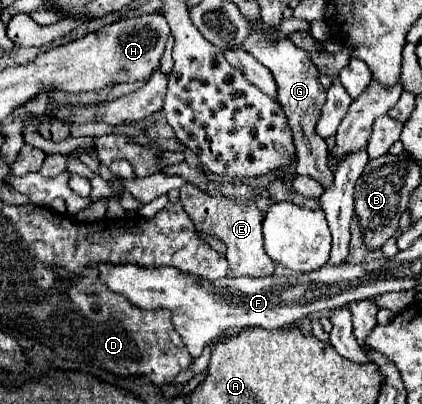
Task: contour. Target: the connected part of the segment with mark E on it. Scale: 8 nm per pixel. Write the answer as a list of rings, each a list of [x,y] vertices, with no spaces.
[[[186,184],[180,188],[180,202],[184,206],[184,210],[188,212],[188,216],[192,218],[196,230],[218,236],[226,246],[226,260],[228,260],[228,278],[238,278],[238,276],[254,276],[254,278],[262,278],[262,276],[272,276],[274,274],[274,262],[268,258],[268,254],[264,252],[262,246],[262,214],[256,206],[258,200],[268,198],[268,192],[258,194],[252,202],[240,204],[228,198],[214,198],[206,192],[202,192],[200,188],[196,188],[194,184]]]

